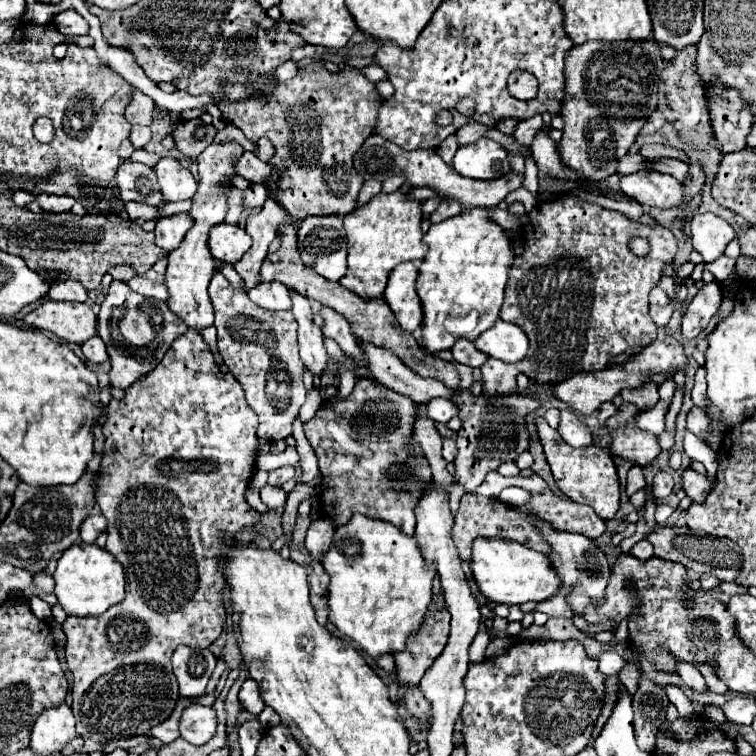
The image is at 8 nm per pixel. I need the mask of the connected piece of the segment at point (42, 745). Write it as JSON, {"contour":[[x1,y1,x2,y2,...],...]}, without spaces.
{"contour":[[67,703,45,709,37,717,31,735,31,749,35,755,55,755,75,739,75,715]]}

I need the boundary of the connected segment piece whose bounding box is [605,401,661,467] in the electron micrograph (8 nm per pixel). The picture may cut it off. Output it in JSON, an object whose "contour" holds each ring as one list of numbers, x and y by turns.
{"contour":[[623,401,619,411,605,421,605,427,615,431,611,453,629,461,631,465,643,467,661,453,661,447,657,443,657,435,641,431,635,425,637,413,639,409,633,403]]}

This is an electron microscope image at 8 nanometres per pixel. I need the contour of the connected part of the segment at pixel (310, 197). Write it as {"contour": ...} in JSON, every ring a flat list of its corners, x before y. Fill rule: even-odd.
{"contour":[[315,63,301,67,299,75,295,75,291,83,277,83,273,93,267,97,251,97,237,103,225,101,219,103,219,109,225,113,229,123,245,133,247,139,257,141,263,135,271,139,275,147,273,159,283,157,283,171,293,173,293,191,285,191,283,195,283,203,291,203,287,213,295,219,305,219,309,215,347,215,357,207,357,195,361,191,363,179,353,167,353,155,357,153,359,145,373,133,381,101,383,99,377,93,375,83,369,81,363,71,359,73,357,67,345,65,343,71,329,73,323,65]]}

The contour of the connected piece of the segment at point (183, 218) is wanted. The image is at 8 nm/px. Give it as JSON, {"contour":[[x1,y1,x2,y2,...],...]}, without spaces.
{"contour":[[187,213,159,219,157,227,155,227,155,243,157,243,157,247,171,253,173,249,179,247,179,243,183,241,185,233,191,227,193,227,193,221,191,221,191,217,187,217]]}

